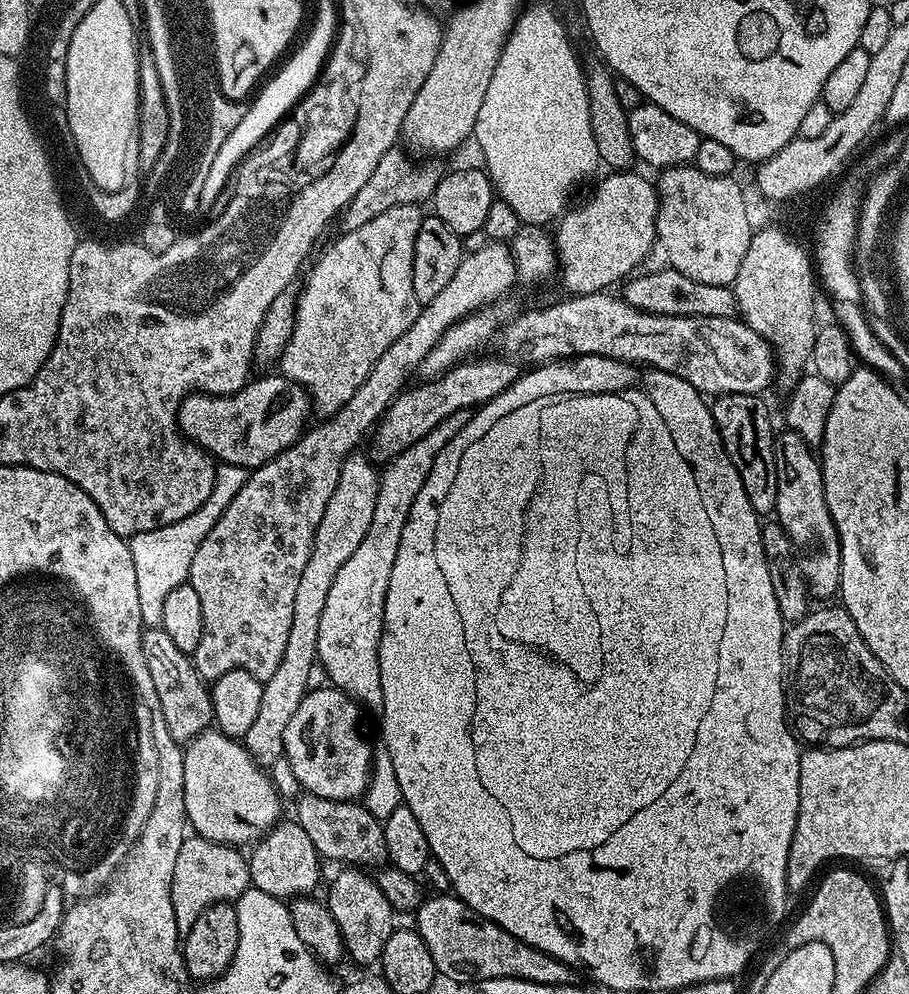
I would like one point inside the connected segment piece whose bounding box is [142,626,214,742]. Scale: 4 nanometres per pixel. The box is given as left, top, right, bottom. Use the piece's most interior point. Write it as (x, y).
(186, 701)

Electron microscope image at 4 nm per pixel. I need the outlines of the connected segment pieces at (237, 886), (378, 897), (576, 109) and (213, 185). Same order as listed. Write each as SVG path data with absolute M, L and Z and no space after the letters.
M195 834L185 837L171 879L171 905L182 940L205 909L212 904L234 902L251 885L247 857L239 852L231 845L216 844Z
M344 866L339 870L341 872L333 878L328 888L328 909L334 922L338 922L347 959L352 959L356 964L375 965L386 946L386 938L390 938L394 930L392 907L390 902L386 902L386 894L382 894L375 879L367 871L356 866Z
M536 4L533 8L525 7L520 15L516 18L516 25L512 27L512 32L508 35L506 46L502 50L502 54L498 58L498 66L494 66L494 74L490 77L490 86L486 89L486 98L482 98L482 110L478 110L478 122L476 123L476 131L474 133L474 141L480 147L480 152L484 155L483 167L486 169L489 180L492 181L492 187L495 195L499 199L506 202L506 206L510 206L510 210L514 210L514 214L518 214L521 224L539 224L548 226L548 223L555 221L557 217L565 211L566 205L569 203L568 195L572 192L572 187L579 180L584 180L596 166L601 163L598 149L594 144L594 134L590 124L590 102L587 98L587 86L585 84L585 69L580 68L580 64L576 61L576 52L572 49L573 41L568 37L568 29L565 21L558 18L544 4Z
M316 32L316 36L312 36L312 44L308 44L308 48L300 48L300 56L292 52L291 55L287 57L288 65L286 65L268 85L265 83L263 87L255 93L255 96L257 95L256 101L251 101L251 103L248 104L246 116L242 118L242 122L238 123L234 132L227 135L226 142L222 143L222 146L218 149L218 154L215 155L213 162L210 163L209 173L206 174L206 182L203 183L202 192L198 195L197 209L207 210L210 206L214 206L214 198L218 198L218 194L222 194L222 186L230 183L230 177L237 171L238 165L253 151L251 148L254 147L296 103L299 105L305 93L317 83L317 79L313 78L312 72L320 76L326 63L320 59L320 52L325 52L324 36L328 36L328 32Z

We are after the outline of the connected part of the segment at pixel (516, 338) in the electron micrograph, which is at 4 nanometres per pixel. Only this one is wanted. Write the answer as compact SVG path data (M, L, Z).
M607 291L591 292L581 296L569 295L568 300L524 312L513 324L505 323L490 341L495 355L515 360L521 366L539 366L577 356L605 356L611 360L623 360L628 364L656 368L669 372L694 386L708 398L726 394L763 393L763 388L777 375L776 361L771 346L750 326L739 318L702 318L701 316L667 316L650 314L630 306L619 295L608 296Z

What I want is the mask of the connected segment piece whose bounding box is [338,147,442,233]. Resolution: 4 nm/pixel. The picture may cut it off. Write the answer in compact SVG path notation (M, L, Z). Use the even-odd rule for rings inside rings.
M399 147L391 148L386 154L382 154L382 162L374 166L374 174L370 174L366 186L358 190L358 194L348 207L344 209L339 217L338 225L341 233L350 230L358 230L358 226L366 226L374 217L381 215L382 210L390 210L390 206L402 206L403 204L415 204L417 206L431 201L432 195L436 193L436 187L442 175L442 169L436 165L436 162L428 162L425 168L411 168L404 161L404 156L400 153Z

